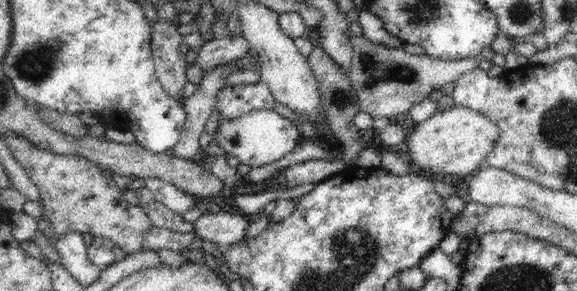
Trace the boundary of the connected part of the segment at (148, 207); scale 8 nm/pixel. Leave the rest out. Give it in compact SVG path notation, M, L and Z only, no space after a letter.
M145 186L136 189L139 197L139 205L147 213L149 219L152 220L152 227L159 229L168 229L169 231L179 233L189 233L193 229L191 222L185 222L181 214L171 211L167 206L155 199L153 193Z

